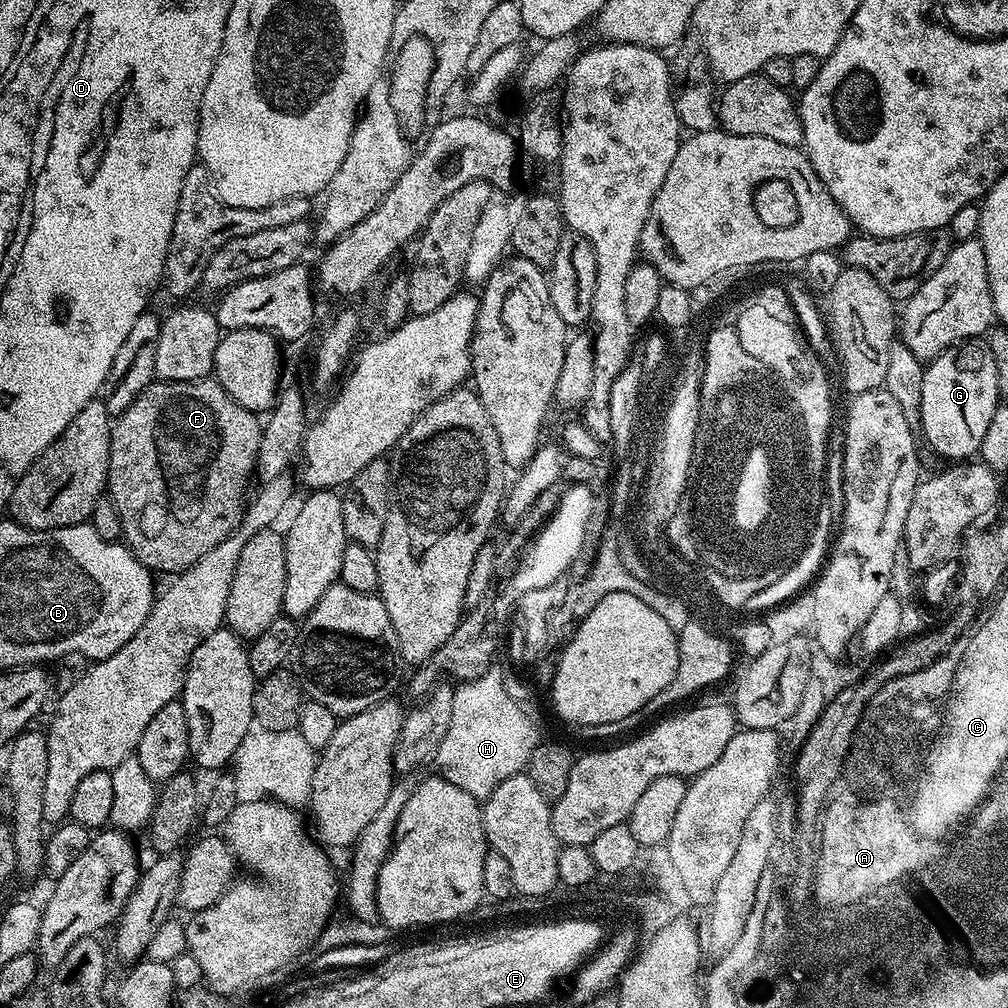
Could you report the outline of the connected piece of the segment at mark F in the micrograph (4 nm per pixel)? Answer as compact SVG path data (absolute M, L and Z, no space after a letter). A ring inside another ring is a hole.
M214 378L187 380L186 382L157 379L149 384L142 394L138 394L138 398L134 402L130 402L126 411L115 417L112 425L112 437L110 438L106 492L112 505L118 510L123 543L127 544L128 549L143 564L148 565L153 573L172 572L171 574L179 574L185 572L190 566L194 566L194 562L198 562L198 558L202 558L202 554L206 554L206 550L214 550L214 546L218 546L218 542L225 540L239 526L242 501L245 499L244 487L247 486L252 471L255 473L258 468L261 431L262 424L257 413L246 410L238 402L234 402L234 398L230 398L230 394L226 394L226 390Z

